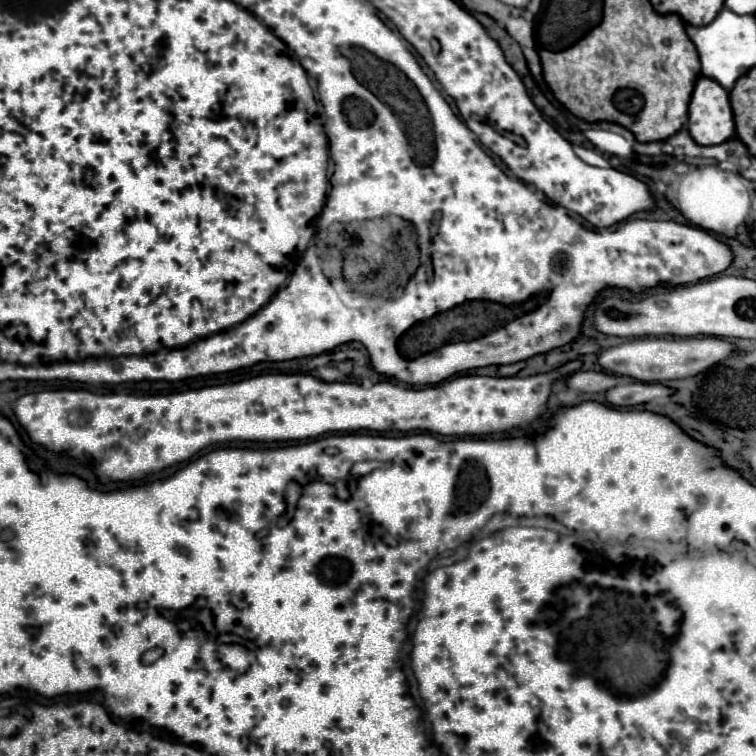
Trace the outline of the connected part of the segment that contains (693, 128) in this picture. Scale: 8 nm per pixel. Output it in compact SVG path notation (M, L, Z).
M711 78L697 80L689 104L689 134L697 144L713 146L735 136L729 92Z

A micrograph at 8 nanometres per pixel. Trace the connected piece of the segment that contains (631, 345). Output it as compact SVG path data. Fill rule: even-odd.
M637 338L603 350L599 354L599 364L611 374L629 376L639 382L665 382L699 374L713 366L713 362L733 354L733 350L735 348L723 338Z

